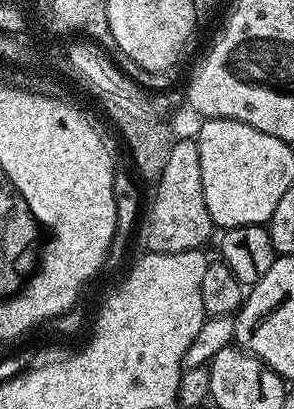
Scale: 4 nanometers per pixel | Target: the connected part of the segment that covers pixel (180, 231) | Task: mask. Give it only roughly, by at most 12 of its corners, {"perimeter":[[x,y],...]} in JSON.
{"perimeter":[[173,140],[138,237],[149,253],[214,233],[195,140]]}

